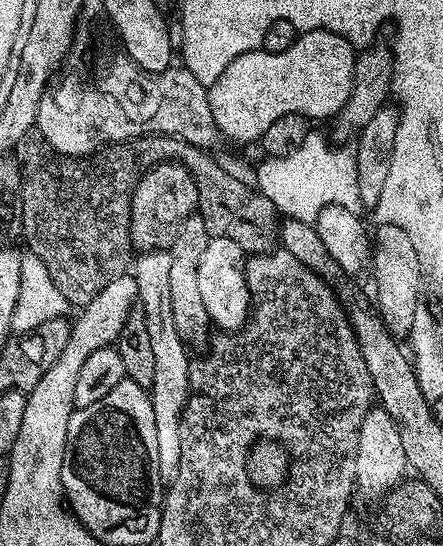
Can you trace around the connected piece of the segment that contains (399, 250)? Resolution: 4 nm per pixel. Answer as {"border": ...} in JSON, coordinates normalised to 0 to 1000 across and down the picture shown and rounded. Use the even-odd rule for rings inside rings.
{"border":[[[853,412],[840,427],[844,496],[842,549],[849,553],[853,579],[871,595],[871,604],[892,621],[910,621],[937,608],[935,586],[944,581],[944,540],[957,522],[953,473],[944,469],[939,452],[930,452],[930,438],[912,416],[892,412]],[[853,549],[853,551],[851,551]]]}

